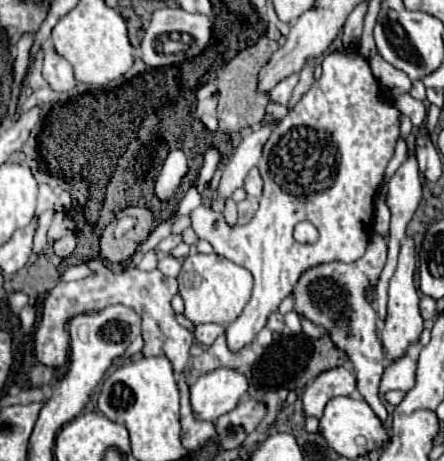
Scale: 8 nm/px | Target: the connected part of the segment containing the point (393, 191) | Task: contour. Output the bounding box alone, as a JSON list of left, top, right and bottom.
[376,157,422,330]

